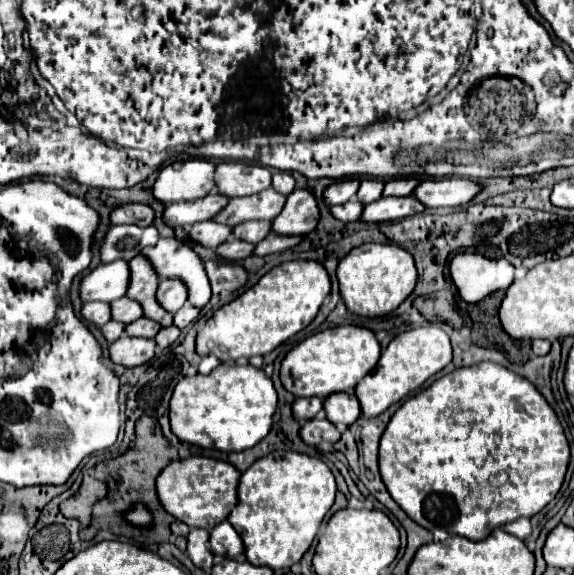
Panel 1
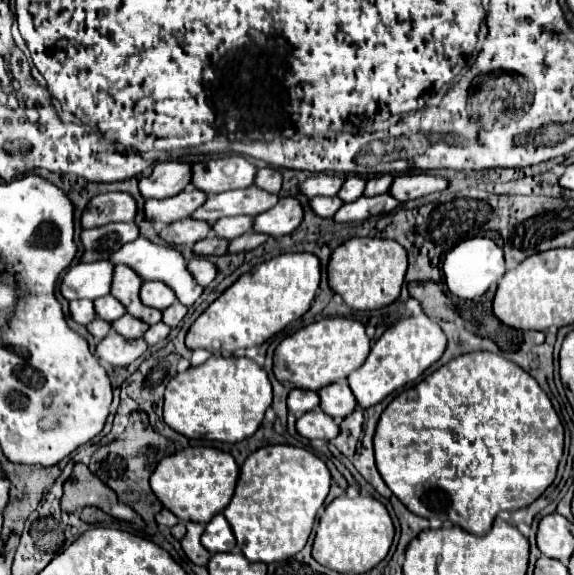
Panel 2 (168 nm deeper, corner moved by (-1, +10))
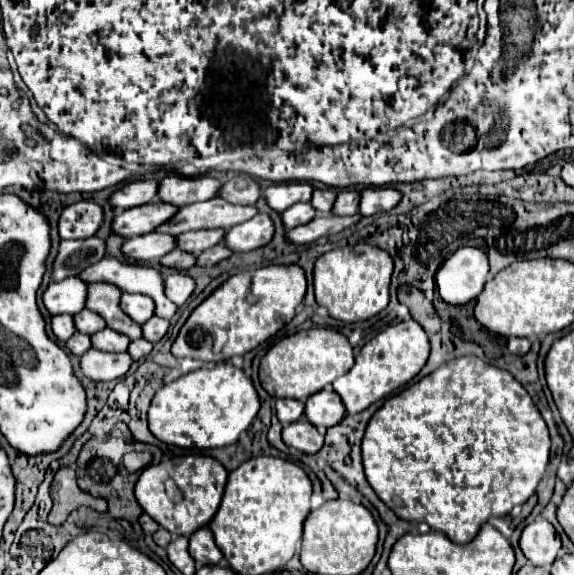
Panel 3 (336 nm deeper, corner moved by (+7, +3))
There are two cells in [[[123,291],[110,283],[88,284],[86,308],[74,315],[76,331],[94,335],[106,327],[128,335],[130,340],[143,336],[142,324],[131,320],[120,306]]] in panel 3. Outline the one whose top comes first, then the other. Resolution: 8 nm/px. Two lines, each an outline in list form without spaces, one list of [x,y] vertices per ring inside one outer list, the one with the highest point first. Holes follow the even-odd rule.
[[[110,283],[88,284],[86,308],[106,320],[106,326],[128,335],[130,340],[143,336],[142,324],[131,320],[120,306],[123,291]]]
[[[88,308],[82,309],[80,313],[73,317],[76,331],[89,334],[90,336],[107,327],[106,320],[103,317],[99,317],[98,313],[94,313],[94,311]]]

